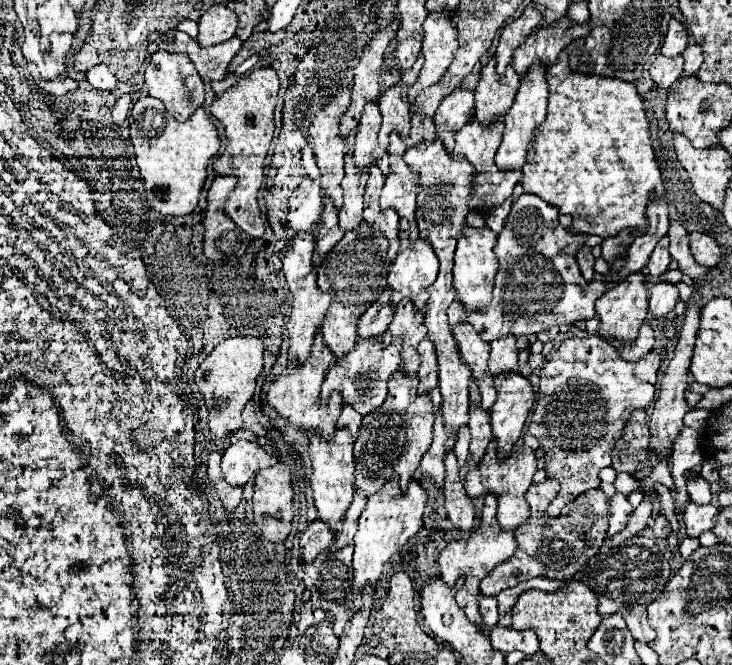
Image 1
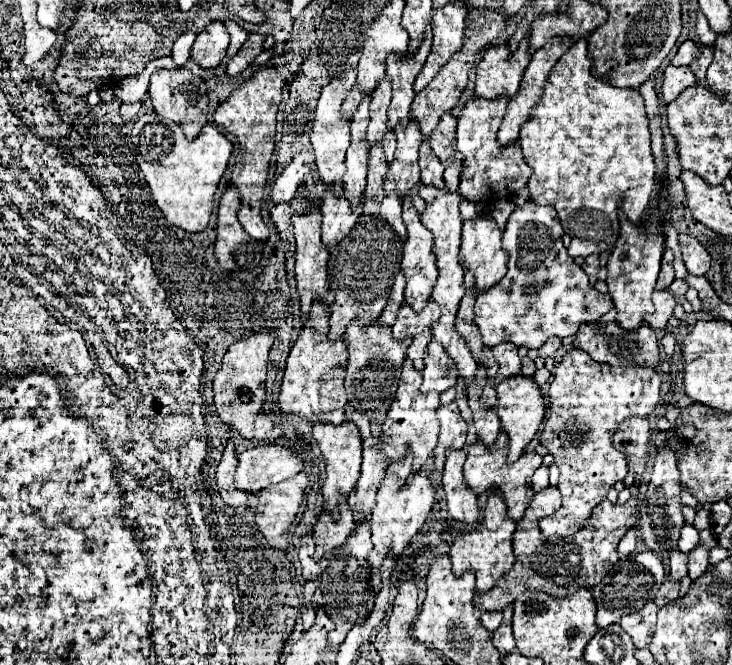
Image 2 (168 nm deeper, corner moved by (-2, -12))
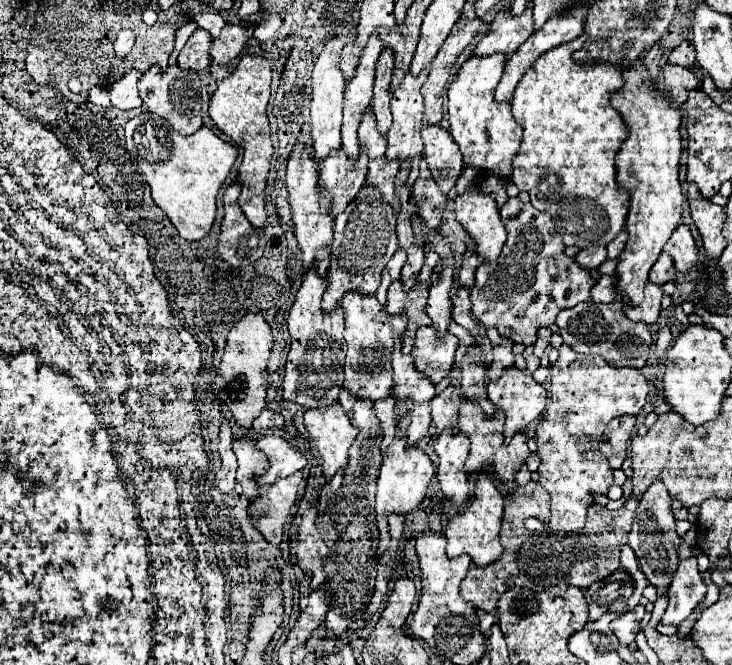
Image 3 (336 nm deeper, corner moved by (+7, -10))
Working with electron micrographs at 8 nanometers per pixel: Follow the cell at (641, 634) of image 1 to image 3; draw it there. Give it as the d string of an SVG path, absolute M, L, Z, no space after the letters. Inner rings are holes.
M637 606L629 612L625 612L623 616L619 616L617 620L611 622L611 632L615 632L615 636L619 638L621 644L633 644L635 642L635 636L637 632L641 630L639 624L641 624L641 618L645 614L645 608L643 606Z

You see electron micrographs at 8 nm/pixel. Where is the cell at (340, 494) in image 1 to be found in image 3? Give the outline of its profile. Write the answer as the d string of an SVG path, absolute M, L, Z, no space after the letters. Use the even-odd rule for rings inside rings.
M339 404L323 410L307 410L303 418L309 434L317 442L323 460L323 476L325 480L331 480L339 468L347 466L349 448L357 436L357 428Z

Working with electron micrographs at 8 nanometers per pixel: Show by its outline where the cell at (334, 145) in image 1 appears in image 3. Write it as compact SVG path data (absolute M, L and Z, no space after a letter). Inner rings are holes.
M343 34L333 38L331 42L325 44L323 52L315 60L315 66L319 74L311 78L313 92L311 92L311 140L313 140L313 150L315 150L315 162L323 162L331 150L341 148L341 110L343 110L343 90L345 90L345 80L341 74L340 62L342 58L343 46L351 40L351 34Z

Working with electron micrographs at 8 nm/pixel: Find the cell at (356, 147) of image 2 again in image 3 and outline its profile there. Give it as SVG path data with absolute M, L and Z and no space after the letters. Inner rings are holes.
M379 36L371 38L367 42L359 66L355 70L353 80L345 88L345 108L343 108L343 150L351 162L357 160L359 156L359 144L357 144L357 128L361 122L363 112L369 106L371 100L371 86L375 78L375 64L381 54L383 46L379 42Z

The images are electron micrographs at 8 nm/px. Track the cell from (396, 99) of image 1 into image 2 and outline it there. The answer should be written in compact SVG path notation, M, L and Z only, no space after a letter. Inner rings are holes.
M432 28L424 32L424 40L420 48L416 50L416 56L388 56L388 76L392 82L392 102L388 108L388 126L396 128L398 124L408 124L408 112L410 104L414 100L414 90L412 84L422 70L426 56L430 52L430 42L432 42Z

